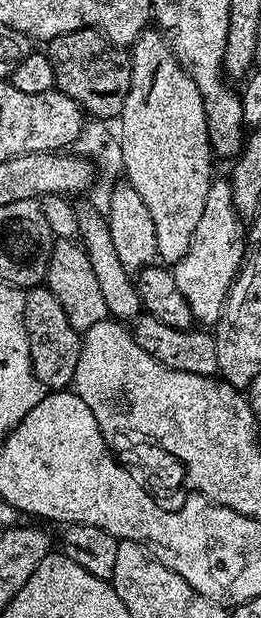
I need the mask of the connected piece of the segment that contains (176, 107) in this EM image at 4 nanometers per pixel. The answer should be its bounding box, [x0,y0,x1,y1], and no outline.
[117,29,213,265]

